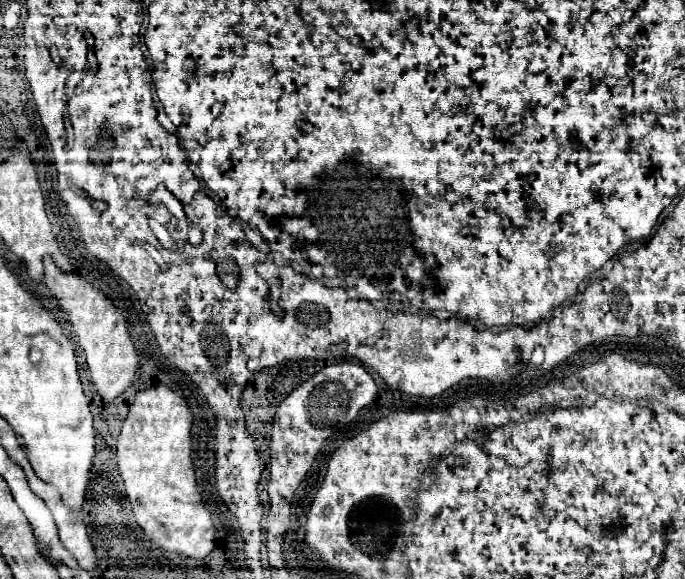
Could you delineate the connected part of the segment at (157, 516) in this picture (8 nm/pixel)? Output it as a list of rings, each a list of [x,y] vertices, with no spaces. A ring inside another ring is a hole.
[[[159,384],[136,393],[122,425],[116,461],[138,525],[166,551],[204,559],[216,545],[216,527],[202,499],[192,463],[192,423],[188,401]]]

